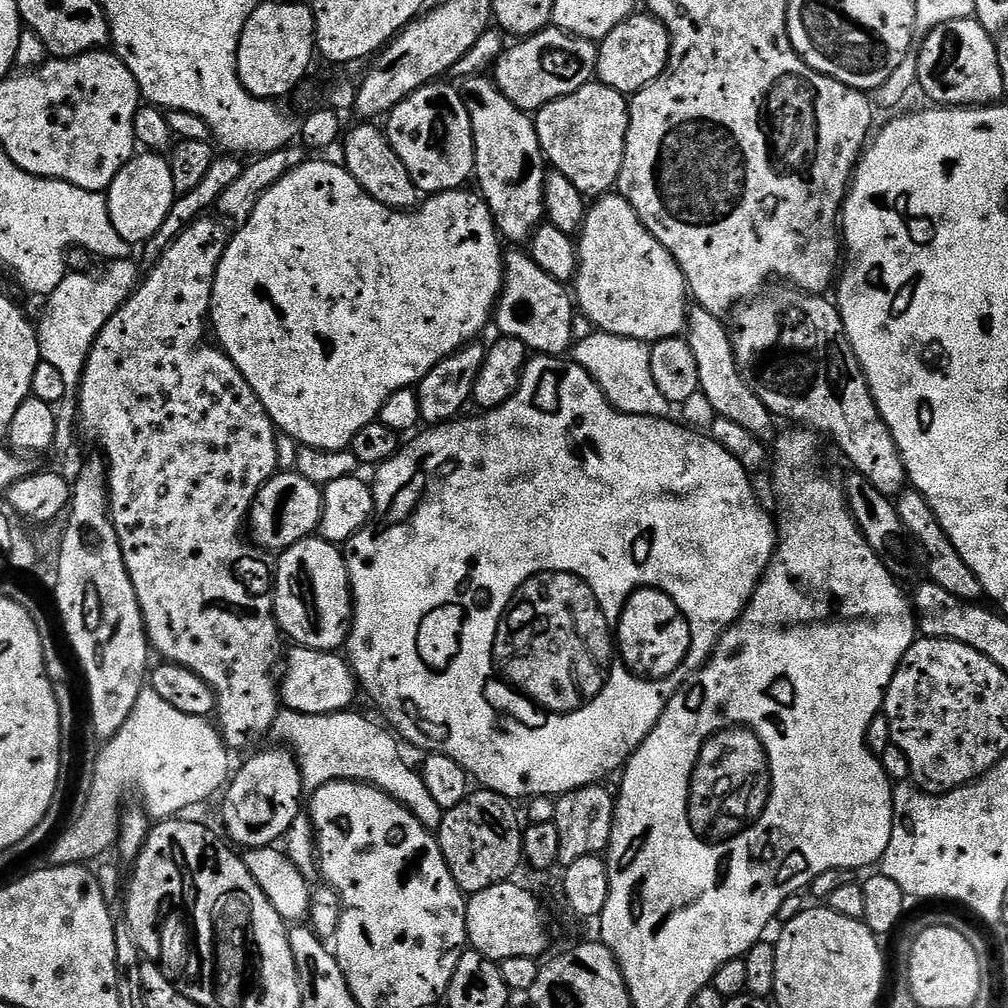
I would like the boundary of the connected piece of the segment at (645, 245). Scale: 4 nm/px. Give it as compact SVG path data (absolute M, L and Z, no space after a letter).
M605 194L589 207L584 227L578 233L578 263L574 281L574 304L596 330L622 338L643 340L651 346L657 340L675 340L685 331L690 307L688 283L674 258L642 226L636 211L619 194Z

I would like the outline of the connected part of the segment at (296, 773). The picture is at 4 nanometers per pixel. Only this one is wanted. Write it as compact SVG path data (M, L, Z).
M275 747L250 757L237 772L235 769L223 793L227 839L233 845L241 844L244 850L273 847L287 837L290 826L294 826L294 822L302 816L300 799L306 796L306 789L300 763L287 747Z

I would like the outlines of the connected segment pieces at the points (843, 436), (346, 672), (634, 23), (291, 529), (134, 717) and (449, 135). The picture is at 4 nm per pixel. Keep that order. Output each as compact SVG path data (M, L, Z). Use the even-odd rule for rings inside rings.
M791 286L776 287L780 288L757 295L734 312L736 328L734 324L731 329L734 358L746 386L758 394L773 417L781 421L793 420L793 425L803 426L821 437L829 436L840 447L841 454L856 467L853 469L864 476L878 494L899 497L909 483L908 471L894 442L894 434L890 434L890 426L886 426L872 397L866 374L850 346L839 307L820 294L802 292Z
M299 646L289 649L282 668L282 679L278 684L282 704L287 711L303 716L325 716L335 712L347 712L355 705L352 703L356 700L356 692L358 693L358 681L352 673L352 665L343 655Z
M646 12L642 14L642 16L639 14L627 16L598 44L595 79L625 94L642 91L646 85L660 77L668 65L671 46L669 32L655 16Z
M296 470L277 471L260 487L248 514L247 527L252 527L250 540L265 553L279 554L300 540L307 540L320 527L324 493L314 482L299 475Z
M150 686L141 690L130 718L126 718L122 730L118 730L118 734L103 747L92 772L92 789L88 792L88 801L80 817L68 829L65 827L51 845L53 865L87 865L92 862L88 860L96 860L103 852L111 853L115 849L116 840L120 837L124 791L131 784L140 784L139 799L144 811L153 821L159 822L187 813L184 812L187 808L210 799L230 780L230 749L217 725L203 716L174 710L174 706L170 706L170 702L165 702L159 694L154 694Z
M433 82L418 89L414 94L410 94L386 120L388 141L394 146L398 158L402 158L402 166L410 170L410 178L414 178L414 186L418 186L424 194L463 189L467 185L464 183L473 179L476 170L476 151L470 114L466 110L459 87L444 83L448 82Z

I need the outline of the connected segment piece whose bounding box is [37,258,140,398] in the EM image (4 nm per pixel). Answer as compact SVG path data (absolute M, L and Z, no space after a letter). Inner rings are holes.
M133 259L111 261L100 276L92 275L92 272L70 272L67 273L58 289L47 297L44 316L37 323L37 336L39 338L39 352L41 360L57 367L61 372L66 387L66 397L79 397L80 382L84 376L85 363L88 361L89 352L98 334L105 328L106 322L113 317L125 301L135 292L140 282L140 273L133 263Z

